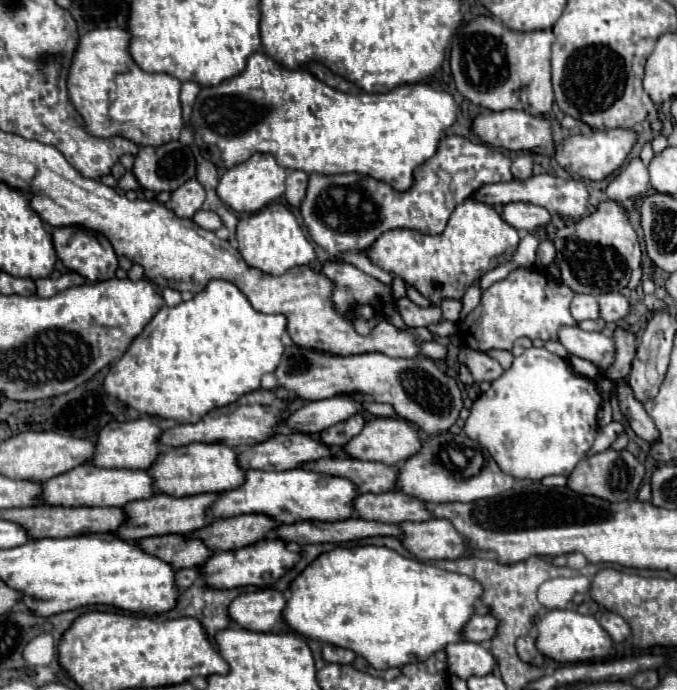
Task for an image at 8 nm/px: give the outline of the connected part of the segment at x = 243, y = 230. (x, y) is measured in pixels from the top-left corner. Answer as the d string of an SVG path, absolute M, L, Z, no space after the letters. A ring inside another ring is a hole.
M280 204L280 210L274 214L268 212L262 216L260 212L260 214L250 214L250 216L240 218L236 226L236 240L238 240L238 252L242 254L244 262L270 276L280 276L294 266L306 266L316 258L314 248L306 240L298 220L282 204Z

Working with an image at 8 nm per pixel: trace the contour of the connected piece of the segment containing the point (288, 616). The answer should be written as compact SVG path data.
M338 546L314 560L312 566L292 582L290 592L292 596L286 604L284 620L292 630L312 640L350 648L364 656L374 668L386 670L428 660L434 652L446 650L446 644L464 640L462 632L474 616L474 602L482 598L484 588L470 576L446 572L432 564L406 558L386 546Z

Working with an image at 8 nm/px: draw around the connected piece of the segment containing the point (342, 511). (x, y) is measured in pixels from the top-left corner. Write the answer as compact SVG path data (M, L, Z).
M294 468L286 472L248 472L246 482L240 488L220 494L208 516L218 520L240 514L268 514L280 524L294 524L304 520L338 522L356 516L354 500L358 498L358 494L358 486L348 478L304 468Z

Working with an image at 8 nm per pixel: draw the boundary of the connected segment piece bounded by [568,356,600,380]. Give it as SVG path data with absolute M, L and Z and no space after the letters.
M568 356L568 362L570 362L570 366L580 374L580 376L586 376L586 378L590 378L590 380L596 380L598 376L600 376L600 370L598 370L598 366L594 366L594 364L590 364L588 360L584 360L584 358L578 358L578 356Z

